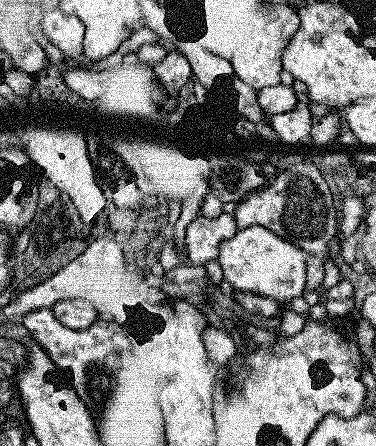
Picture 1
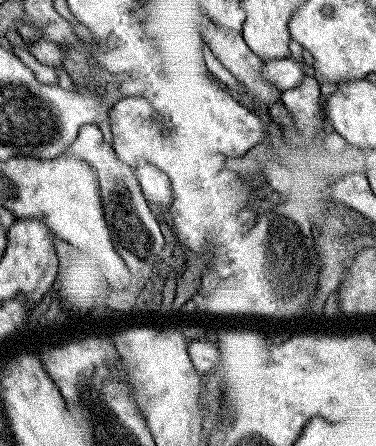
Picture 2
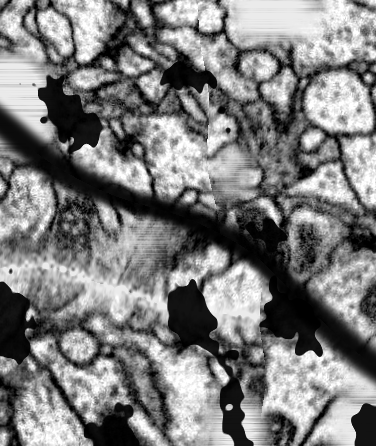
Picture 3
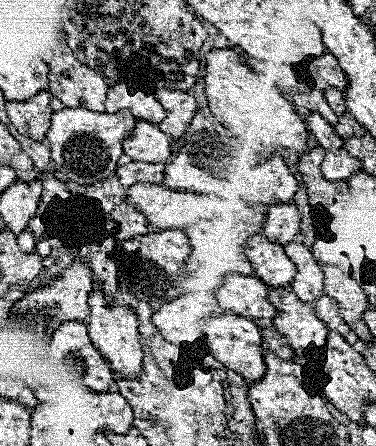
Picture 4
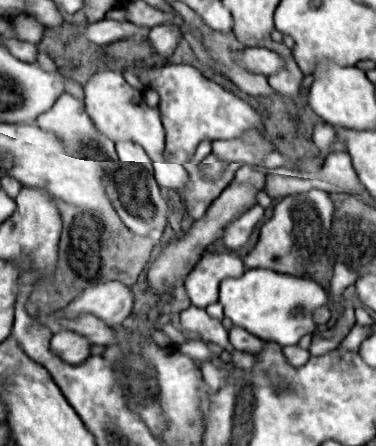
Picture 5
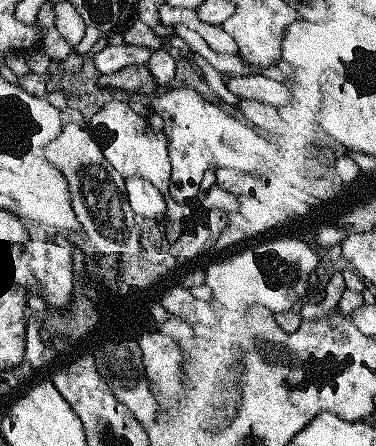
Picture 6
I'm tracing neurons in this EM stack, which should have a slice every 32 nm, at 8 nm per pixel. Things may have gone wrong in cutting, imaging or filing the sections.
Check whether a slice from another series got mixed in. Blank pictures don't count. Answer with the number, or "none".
4

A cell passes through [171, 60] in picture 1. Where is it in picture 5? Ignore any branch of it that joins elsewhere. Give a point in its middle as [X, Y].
[165, 39]

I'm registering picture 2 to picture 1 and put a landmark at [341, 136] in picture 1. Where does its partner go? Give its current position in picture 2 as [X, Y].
[326, 136]

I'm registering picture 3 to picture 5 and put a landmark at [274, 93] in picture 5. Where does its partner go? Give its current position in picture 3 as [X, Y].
[263, 100]

